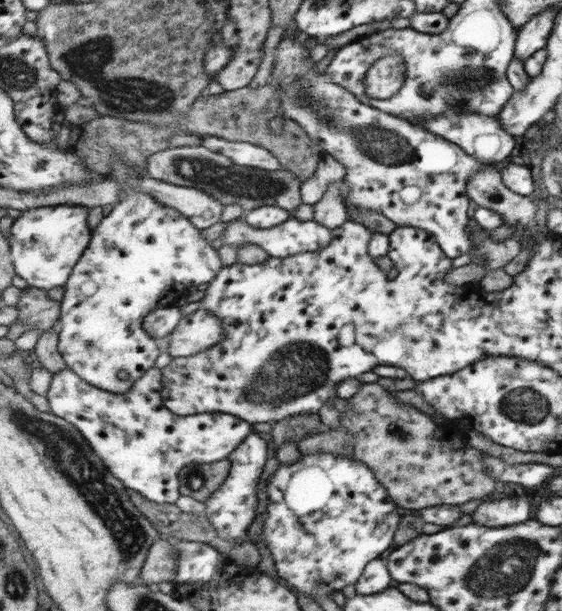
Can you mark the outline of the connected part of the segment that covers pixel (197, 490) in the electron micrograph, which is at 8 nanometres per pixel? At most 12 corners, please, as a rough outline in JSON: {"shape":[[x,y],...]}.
{"shape":[[231,463],[186,465],[181,495],[200,502],[226,481]]}

